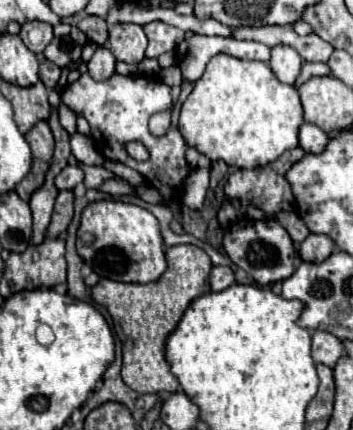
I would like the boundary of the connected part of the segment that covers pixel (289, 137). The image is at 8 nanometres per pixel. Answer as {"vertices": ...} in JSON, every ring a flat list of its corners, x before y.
{"vertices":[[225,53,215,55,199,81,193,83,191,95,185,99,179,113,179,131,185,143,211,161,225,161,231,167,251,169,263,167,275,161,283,151,297,147,299,125,303,123,303,107,299,101,299,93,293,85,281,83,267,63,263,61,243,61]]}

